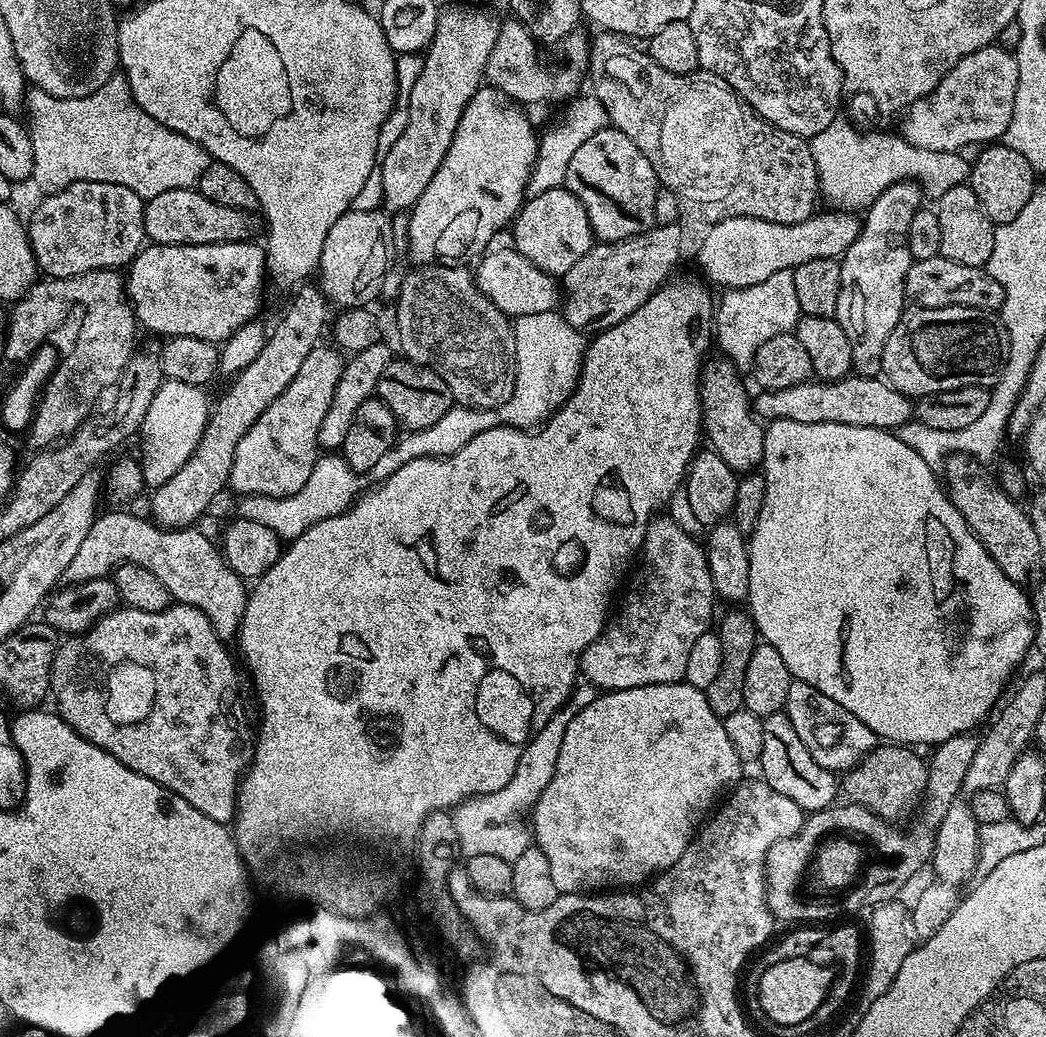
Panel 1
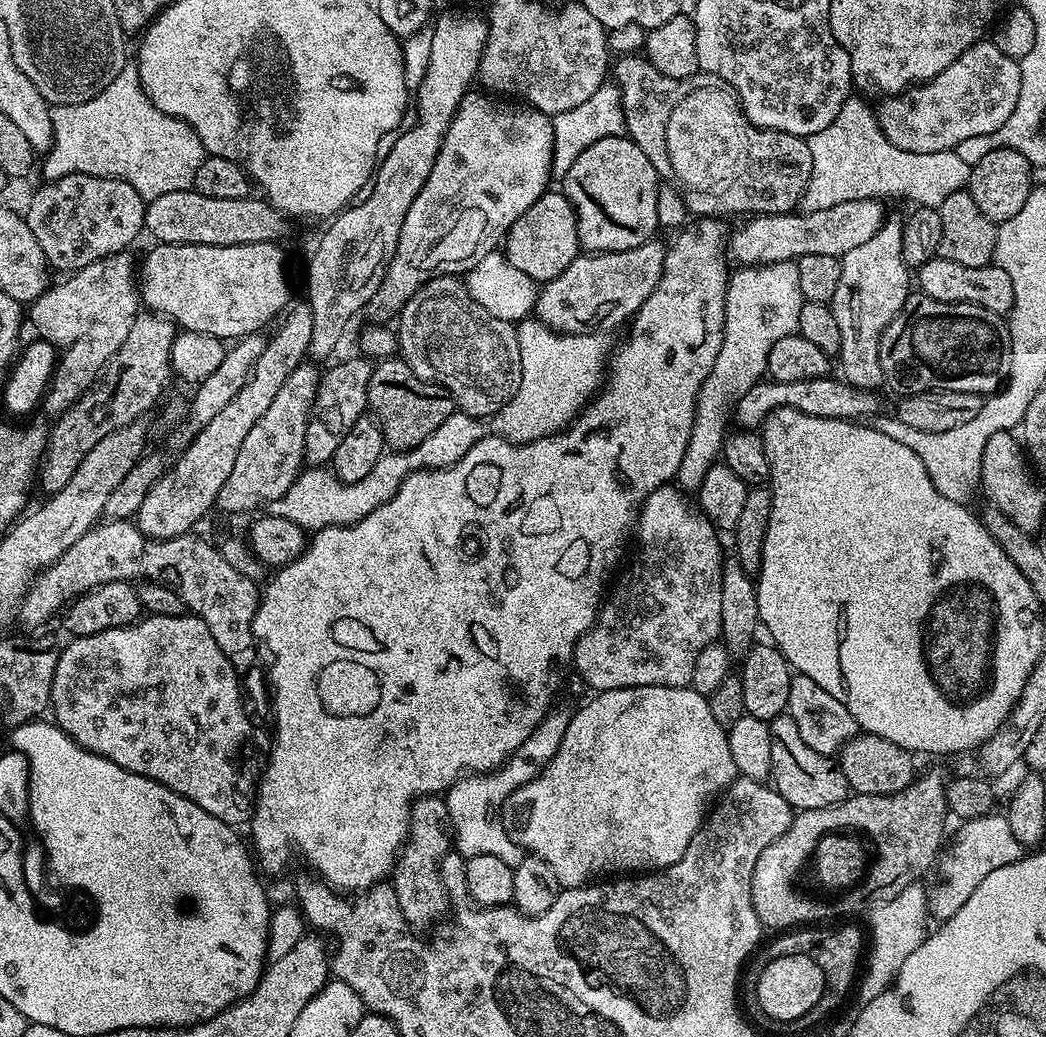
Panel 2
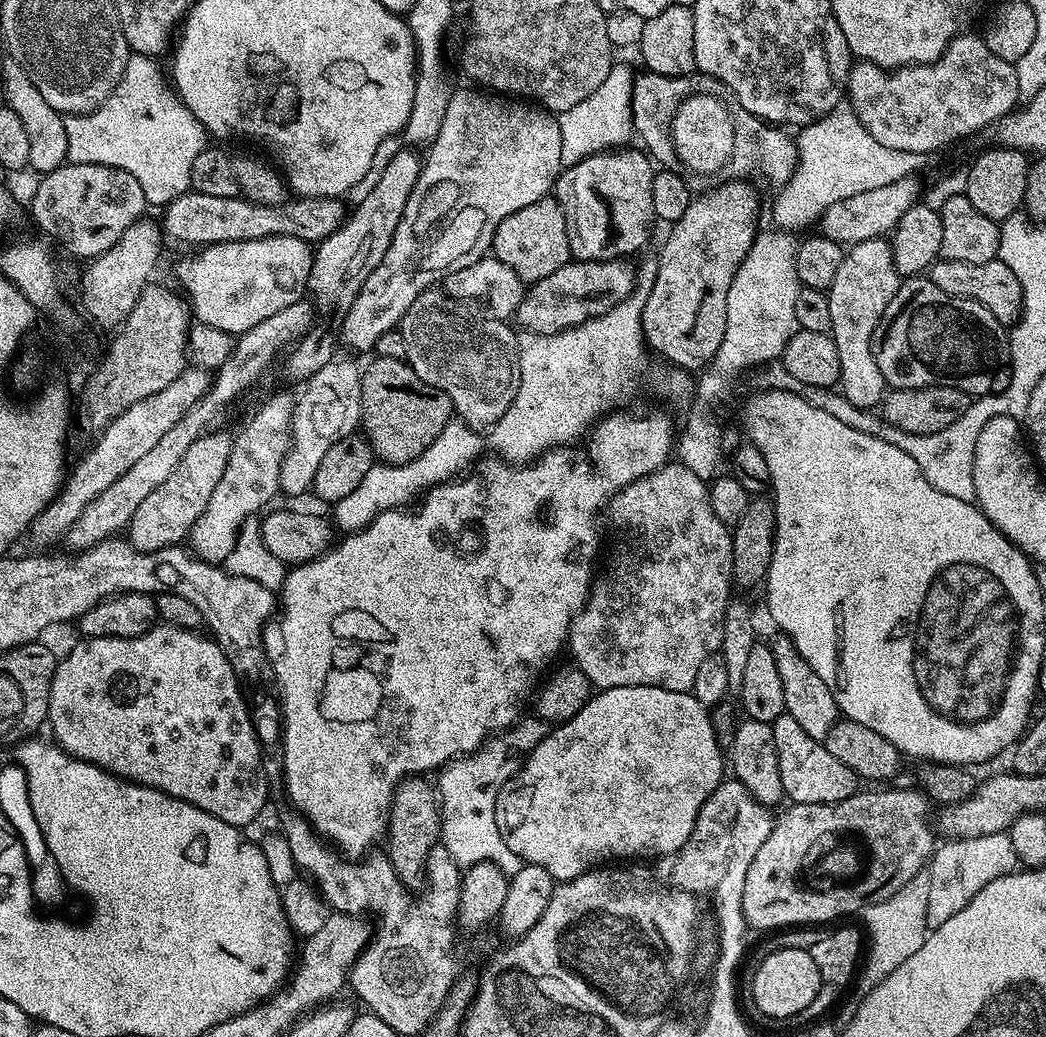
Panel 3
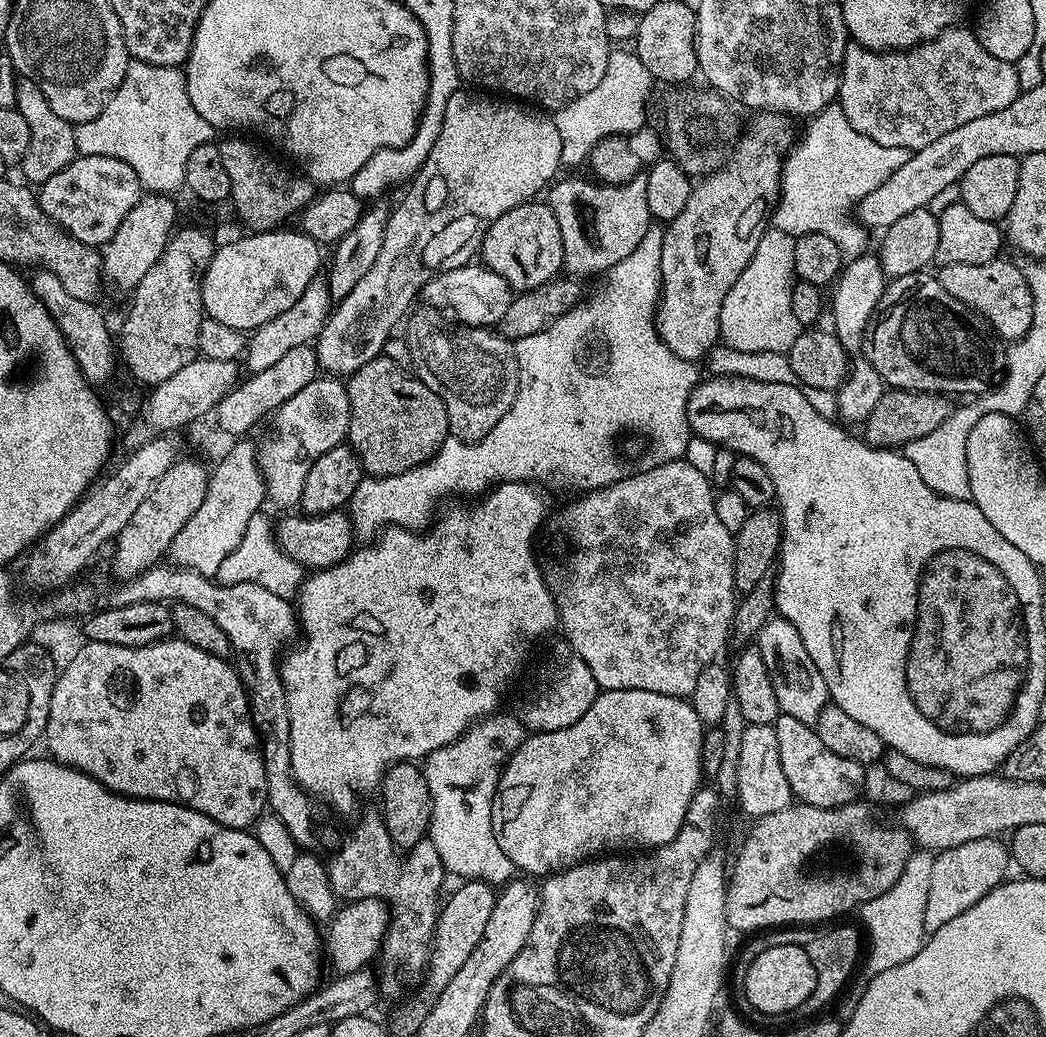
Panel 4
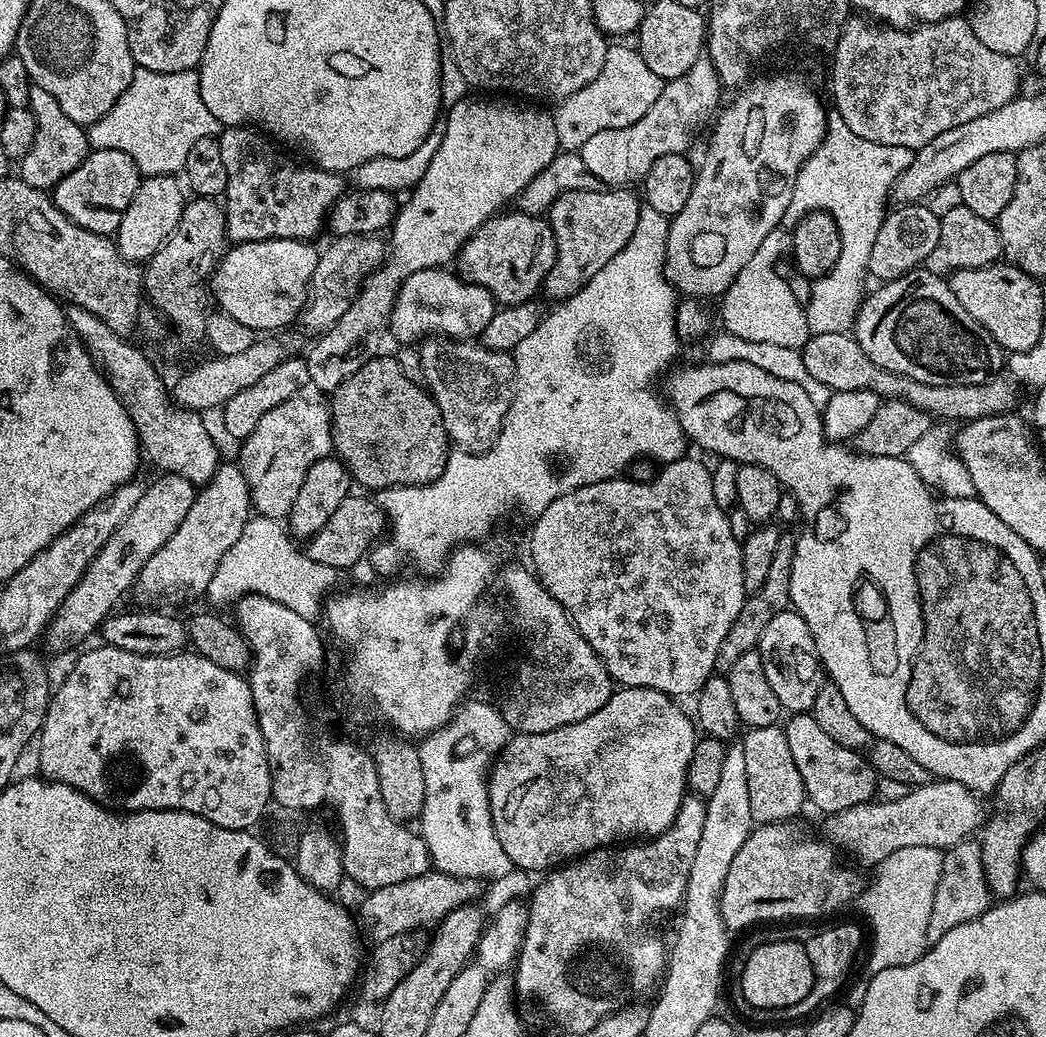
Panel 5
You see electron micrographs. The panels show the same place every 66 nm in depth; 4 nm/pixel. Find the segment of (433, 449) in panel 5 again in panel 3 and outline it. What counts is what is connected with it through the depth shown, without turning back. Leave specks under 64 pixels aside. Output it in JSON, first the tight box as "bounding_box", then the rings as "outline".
{"bounding_box":[360,356,454,464],"outline":[[[376,356],[369,368],[363,369],[360,377],[360,423],[363,435],[368,437],[368,445],[372,447],[372,455],[377,461],[385,464],[405,464],[447,426],[454,413],[450,398],[437,388],[431,388],[408,365],[407,360],[382,358]]]}

